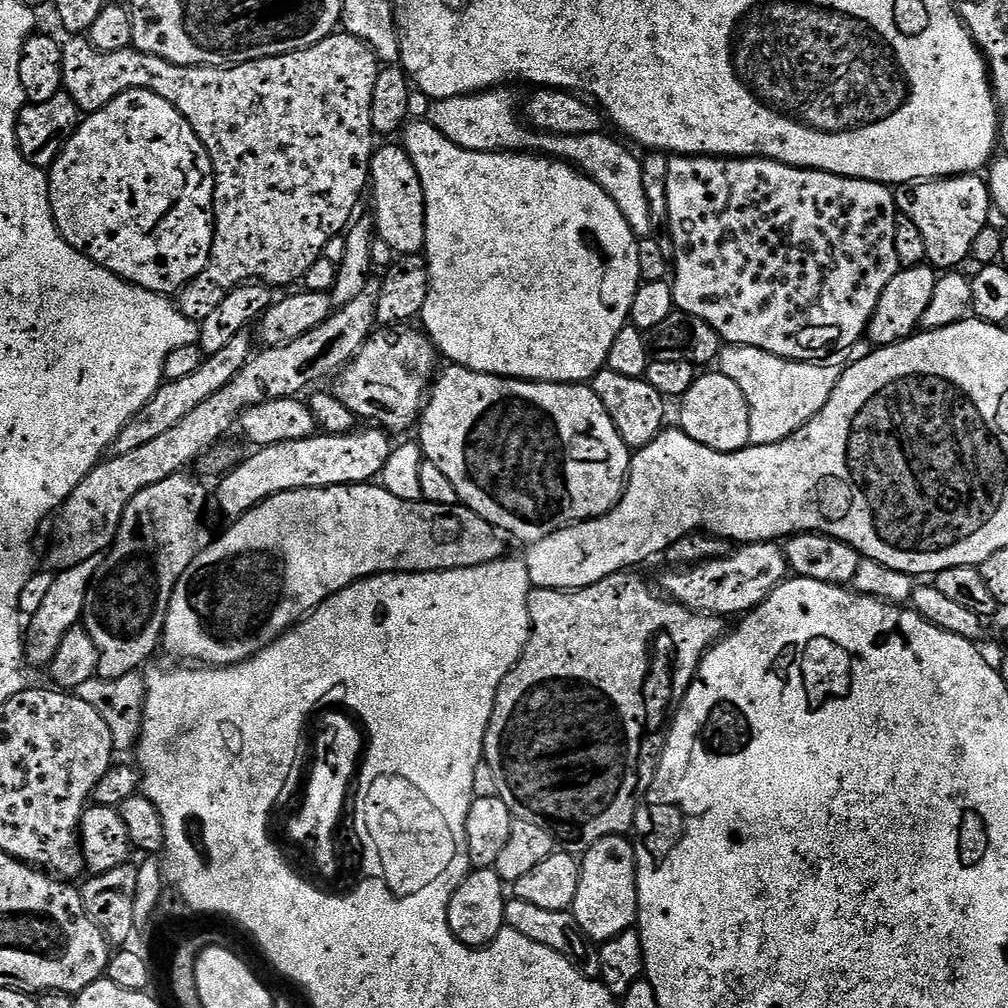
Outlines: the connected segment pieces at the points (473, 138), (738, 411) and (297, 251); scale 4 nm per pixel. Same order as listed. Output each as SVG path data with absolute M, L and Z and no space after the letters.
M497 86L487 92L472 92L468 96L455 96L429 103L426 119L433 124L450 142L475 152L522 152L539 150L551 154L565 162L571 162L585 176L589 176L622 210L630 230L639 239L653 235L650 218L650 203L646 196L645 183L642 182L641 157L635 156L623 139L615 140L604 136L603 131L588 132L584 136L554 136L526 126L516 113L516 100L508 93L509 89Z
M708 370L705 374L697 375L694 386L690 386L690 390L686 390L686 394L679 397L680 404L680 420L678 427L690 438L694 438L694 442L702 442L702 446L710 446L710 450L718 450L719 452L740 452L744 448L752 444L750 438L750 410L746 402L746 394L742 394L742 390L738 390L738 385L731 378L726 378L718 370Z
M340 30L328 36L322 42L318 42L309 48L303 48L290 54L281 56L271 56L261 60L251 60L245 64L233 64L231 66L221 66L218 68L202 67L191 68L190 66L178 66L174 62L168 62L158 58L154 54L140 52L137 48L127 48L117 52L100 52L87 38L72 38L69 44L63 45L64 57L62 58L62 70L64 71L63 91L67 92L70 98L80 107L81 113L91 114L102 110L111 100L118 98L118 94L129 92L135 88L150 90L166 102L170 102L174 107L187 118L191 124L194 134L204 144L204 149L210 154L212 159L212 170L216 174L216 203L214 205L214 219L216 222L216 237L212 243L212 257L208 259L208 268L202 270L178 293L178 307L180 313L186 318L202 322L214 314L214 310L222 303L222 298L230 294L230 290L240 287L249 282L263 282L269 286L276 284L292 284L303 281L304 276L314 266L316 260L324 255L324 248L335 236L341 235L349 227L353 219L352 211L356 208L356 203L360 200L360 195L365 195L370 184L370 169L372 166L372 154L374 151L374 133L372 131L372 119L370 118L370 106L374 102L374 82L378 78L382 67L379 60L372 53L372 48L366 46L358 38L348 35Z

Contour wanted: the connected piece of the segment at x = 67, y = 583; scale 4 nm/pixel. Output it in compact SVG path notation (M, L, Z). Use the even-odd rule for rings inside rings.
M95 556L83 560L78 566L70 566L55 573L56 581L46 594L46 602L38 606L38 610L30 618L29 624L32 625L29 628L27 625L26 628L26 660L29 665L51 665L54 654L58 654L58 645L62 642L62 638L66 638L66 630L81 623L88 590L92 587L93 580L100 574L101 563L101 557Z

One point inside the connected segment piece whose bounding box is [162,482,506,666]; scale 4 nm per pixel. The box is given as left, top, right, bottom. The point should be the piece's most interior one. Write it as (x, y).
(285, 556)

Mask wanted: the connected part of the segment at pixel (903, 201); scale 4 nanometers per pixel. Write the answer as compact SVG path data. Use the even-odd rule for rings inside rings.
M983 175L941 176L938 180L911 180L897 184L894 188L896 207L914 226L918 226L922 239L926 242L927 263L937 270L956 270L960 263L972 255L972 247L978 234L990 224L988 215L994 212L992 194L988 191L988 181Z

